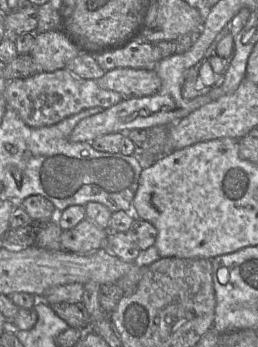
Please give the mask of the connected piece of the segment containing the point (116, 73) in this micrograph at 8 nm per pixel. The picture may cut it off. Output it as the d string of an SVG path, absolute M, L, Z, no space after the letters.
M115 68L96 81L101 88L118 92L124 99L154 95L161 87L157 71L146 69Z

